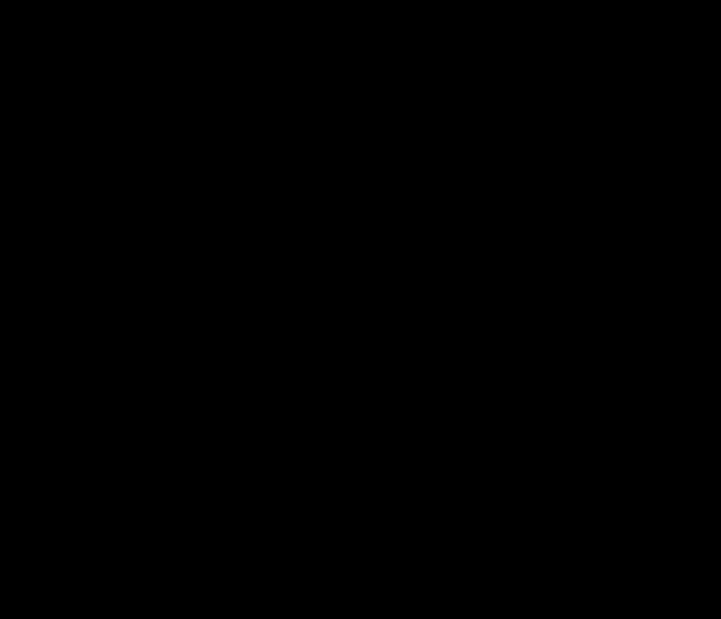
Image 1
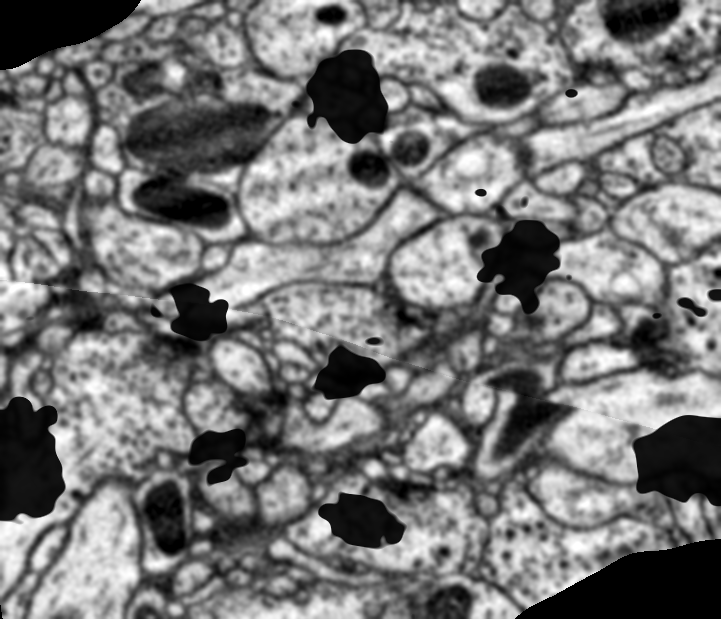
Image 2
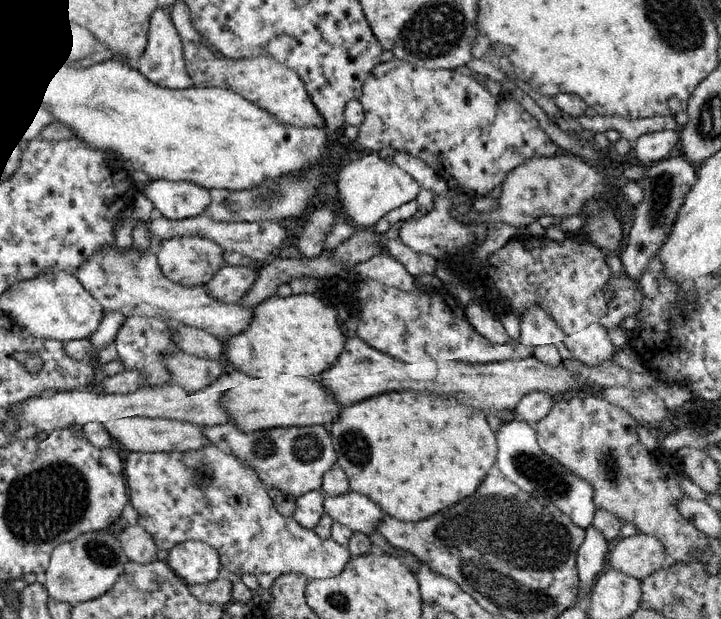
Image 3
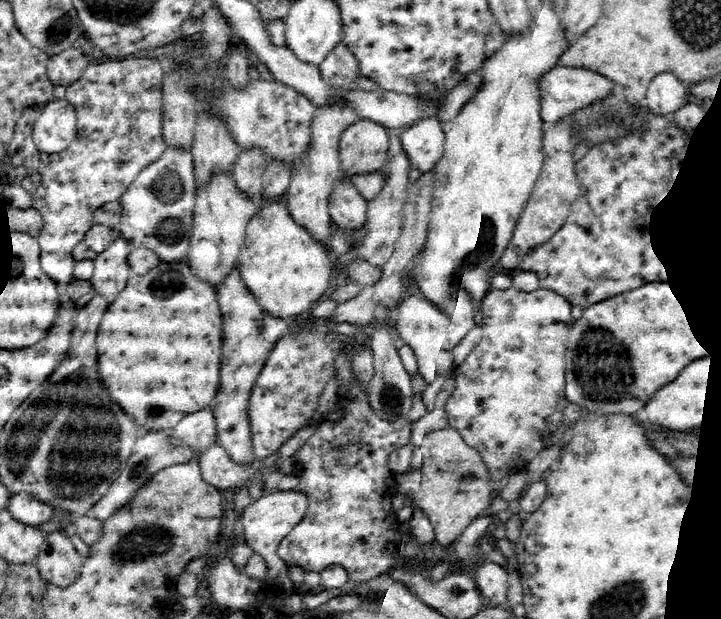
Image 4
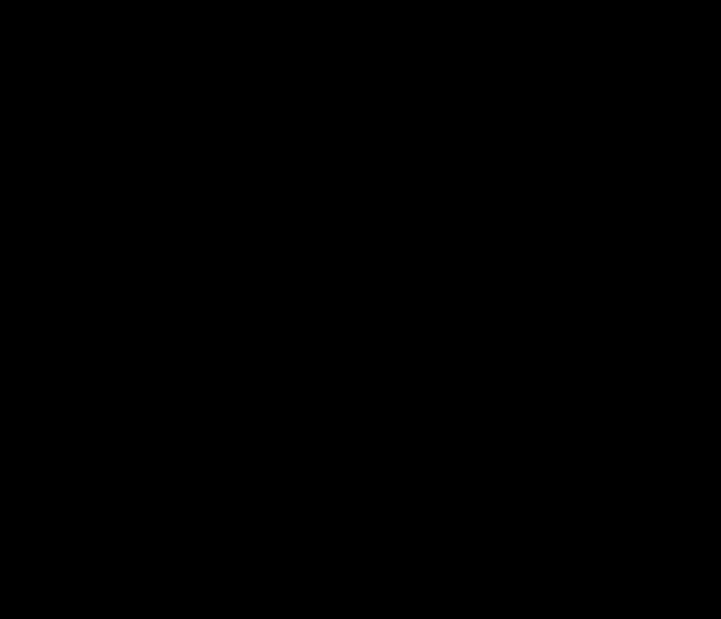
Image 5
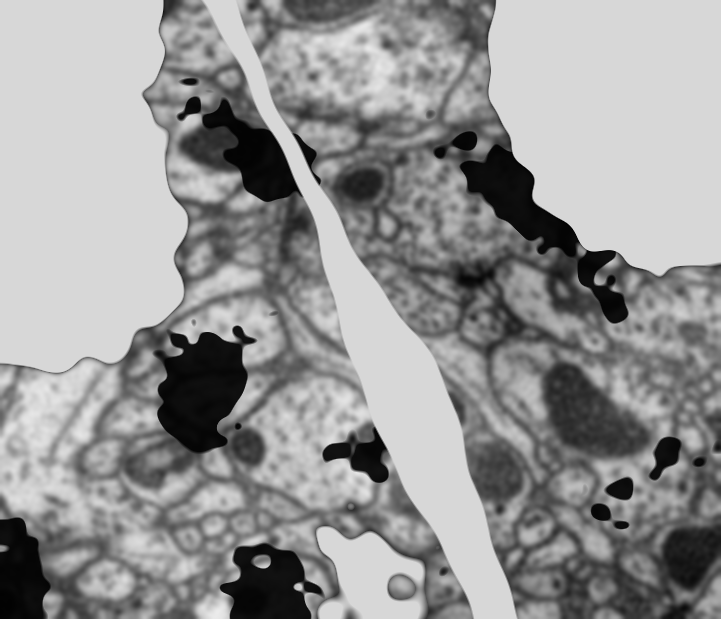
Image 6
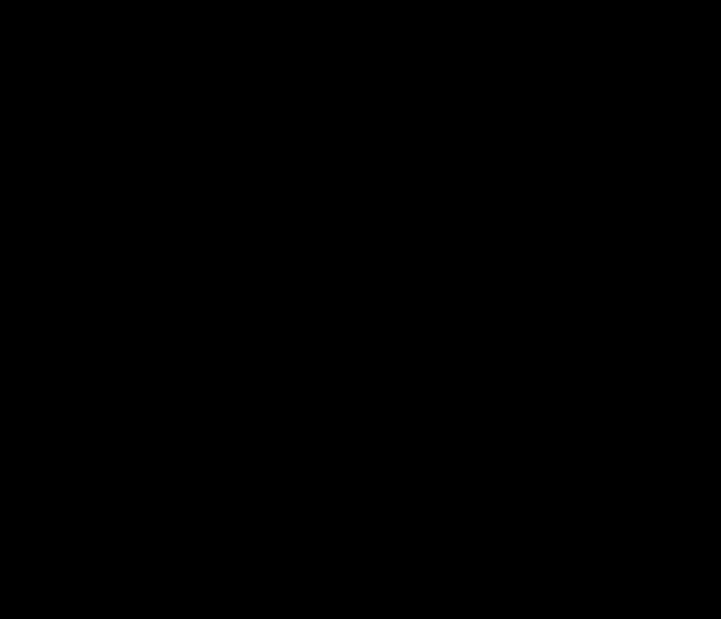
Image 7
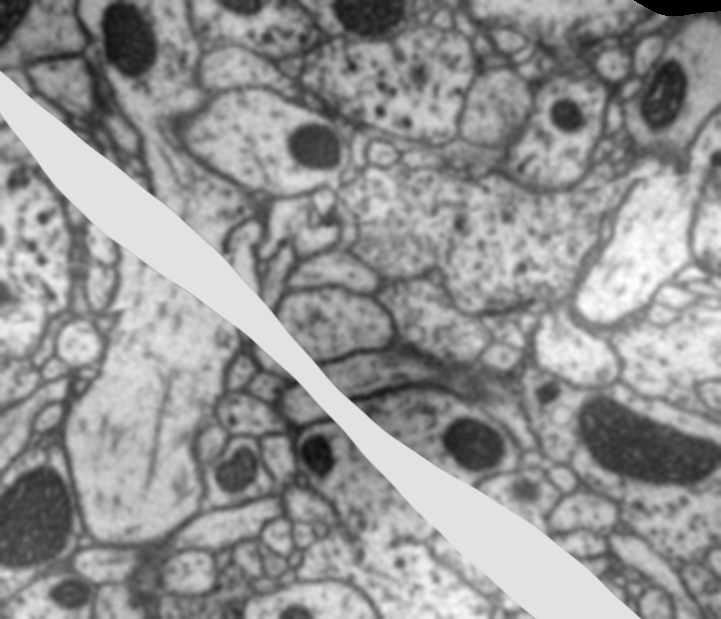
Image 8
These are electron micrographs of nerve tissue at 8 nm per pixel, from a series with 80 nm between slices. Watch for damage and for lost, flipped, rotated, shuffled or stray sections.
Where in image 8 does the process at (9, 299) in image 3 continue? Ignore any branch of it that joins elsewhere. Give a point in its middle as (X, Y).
(79, 345)

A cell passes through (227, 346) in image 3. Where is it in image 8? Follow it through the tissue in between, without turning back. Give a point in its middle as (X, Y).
(320, 326)

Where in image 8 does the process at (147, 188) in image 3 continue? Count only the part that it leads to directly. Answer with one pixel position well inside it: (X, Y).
(98, 237)

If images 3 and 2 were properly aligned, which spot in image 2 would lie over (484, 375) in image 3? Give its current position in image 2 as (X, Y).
(272, 275)

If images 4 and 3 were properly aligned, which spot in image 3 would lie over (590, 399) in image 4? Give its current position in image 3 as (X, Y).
(470, 45)

